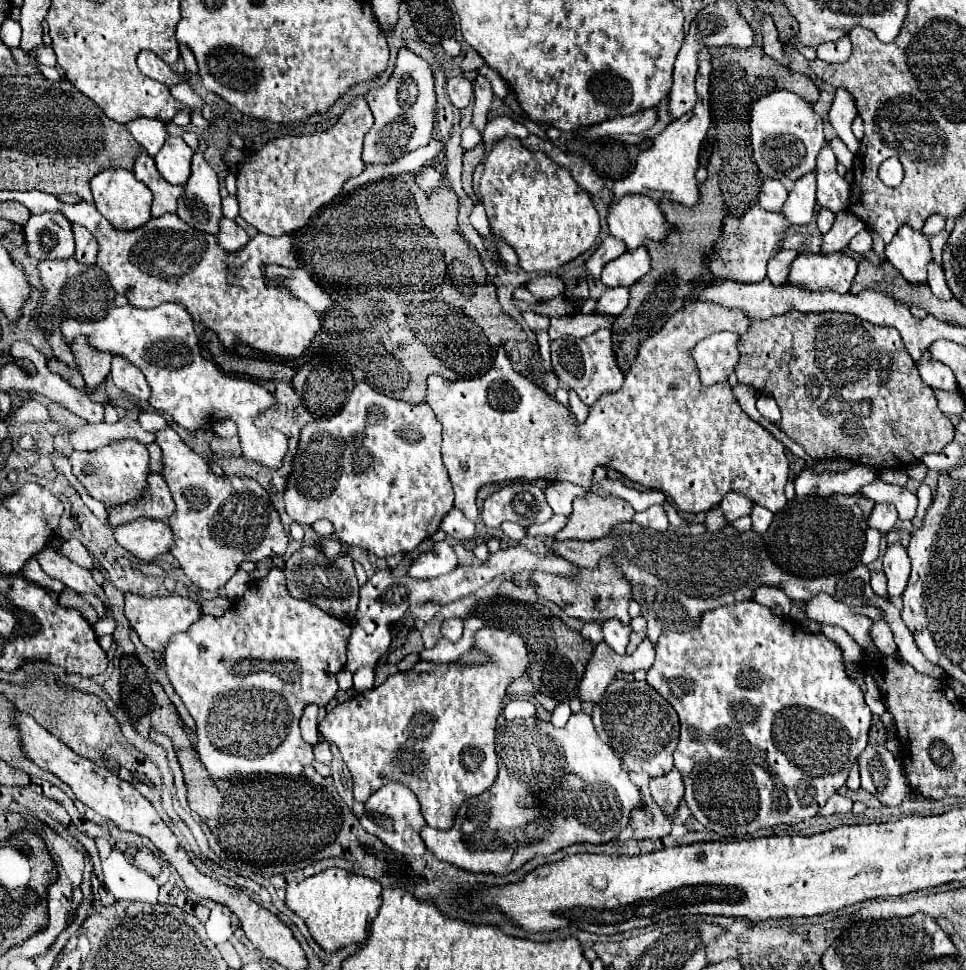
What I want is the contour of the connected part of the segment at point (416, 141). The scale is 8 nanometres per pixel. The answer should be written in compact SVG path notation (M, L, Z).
M401 48L397 54L395 70L383 86L371 88L367 94L367 104L373 112L375 124L365 136L363 160L365 164L391 164L401 158L401 154L413 152L427 146L431 140L435 114L437 114L437 94L433 68L425 58L409 48Z

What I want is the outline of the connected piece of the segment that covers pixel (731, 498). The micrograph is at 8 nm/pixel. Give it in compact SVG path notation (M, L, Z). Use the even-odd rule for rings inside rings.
M727 494L721 500L721 510L729 522L739 518L739 516L749 516L751 506L753 506L753 502L741 494Z

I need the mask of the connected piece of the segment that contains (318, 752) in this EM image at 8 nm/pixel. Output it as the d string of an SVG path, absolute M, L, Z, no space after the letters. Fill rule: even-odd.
M319 742L319 744L315 744L315 746L313 746L313 752L315 752L315 760L325 762L325 764L329 764L331 758L333 758L331 748L329 748L327 742Z

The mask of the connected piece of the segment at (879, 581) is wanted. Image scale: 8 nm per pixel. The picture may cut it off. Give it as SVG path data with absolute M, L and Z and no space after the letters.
M873 572L871 574L871 588L875 590L875 594L879 594L879 596L887 596L887 580L885 580L885 574L881 574L881 572Z

